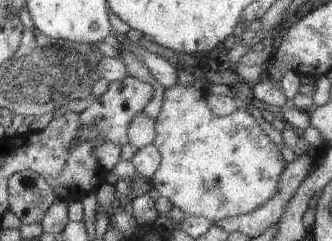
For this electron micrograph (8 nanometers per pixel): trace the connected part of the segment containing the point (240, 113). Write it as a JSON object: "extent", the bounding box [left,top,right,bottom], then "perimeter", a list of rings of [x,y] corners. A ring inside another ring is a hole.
{"extent":[150,83,287,222],"perimeter":[[[197,83],[195,87],[176,84],[164,90],[162,107],[155,120],[156,144],[161,150],[161,162],[150,184],[160,197],[166,197],[186,215],[202,215],[211,222],[226,217],[240,220],[243,214],[258,209],[275,196],[279,177],[287,162],[282,158],[279,147],[270,141],[243,103],[239,103],[238,109],[230,115],[218,117],[208,107],[206,97],[207,91]]]}

